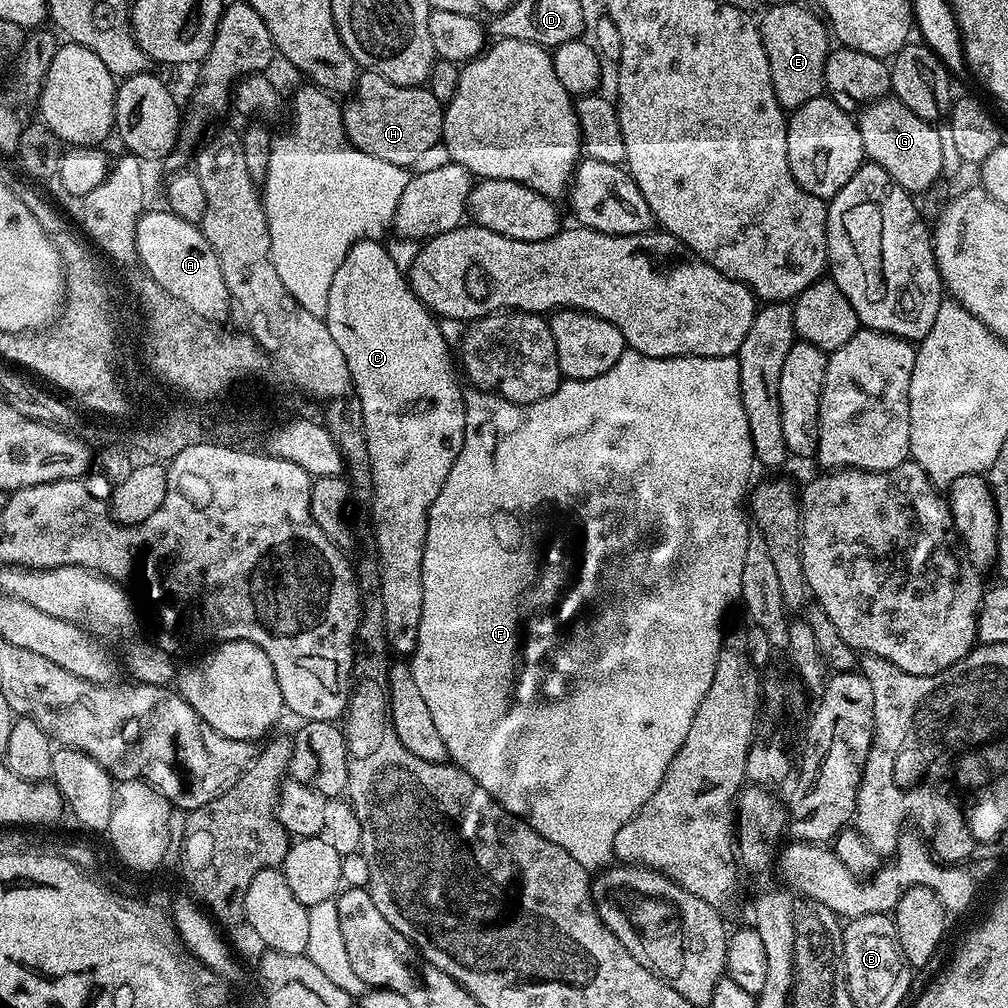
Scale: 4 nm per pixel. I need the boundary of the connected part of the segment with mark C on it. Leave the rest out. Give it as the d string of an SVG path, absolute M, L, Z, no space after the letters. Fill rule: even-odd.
M359 240L348 254L345 261L338 266L334 280L330 282L329 298L327 299L326 310L322 317L328 325L330 335L334 337L334 342L338 342L338 347L342 349L342 354L346 358L346 366L350 366L352 375L352 386L355 399L360 399L358 411L360 420L364 424L366 434L366 446L370 454L370 466L372 467L372 532L376 535L375 555L380 562L380 593L382 594L382 618L384 619L384 629L388 639L388 647L393 653L401 652L401 657L411 657L418 642L418 622L422 622L422 550L426 546L426 526L428 525L428 511L442 491L442 486L446 486L446 474L450 474L450 466L454 466L454 458L458 458L458 450L462 450L462 442L466 438L466 410L464 409L465 389L460 388L461 377L458 375L458 368L452 365L454 362L454 352L450 347L448 339L442 334L440 320L433 313L429 312L420 299L414 294L412 285L408 283L408 277L397 266L392 257L391 251L382 246L383 243L377 240Z

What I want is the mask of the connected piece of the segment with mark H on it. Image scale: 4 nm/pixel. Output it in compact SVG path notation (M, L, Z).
M364 70L357 75L352 98L349 104L343 105L344 126L348 141L358 150L382 158L383 161L411 169L415 160L422 159L435 144L437 147L441 143L444 134L445 105L440 104L438 98L434 98L434 94L430 94L427 86L398 86L382 78L382 74Z

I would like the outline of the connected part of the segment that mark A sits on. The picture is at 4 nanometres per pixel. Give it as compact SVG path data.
M167 210L145 211L137 222L136 255L139 265L159 286L182 299L186 306L202 316L222 318L230 312L230 297L222 266L197 225L178 218Z

